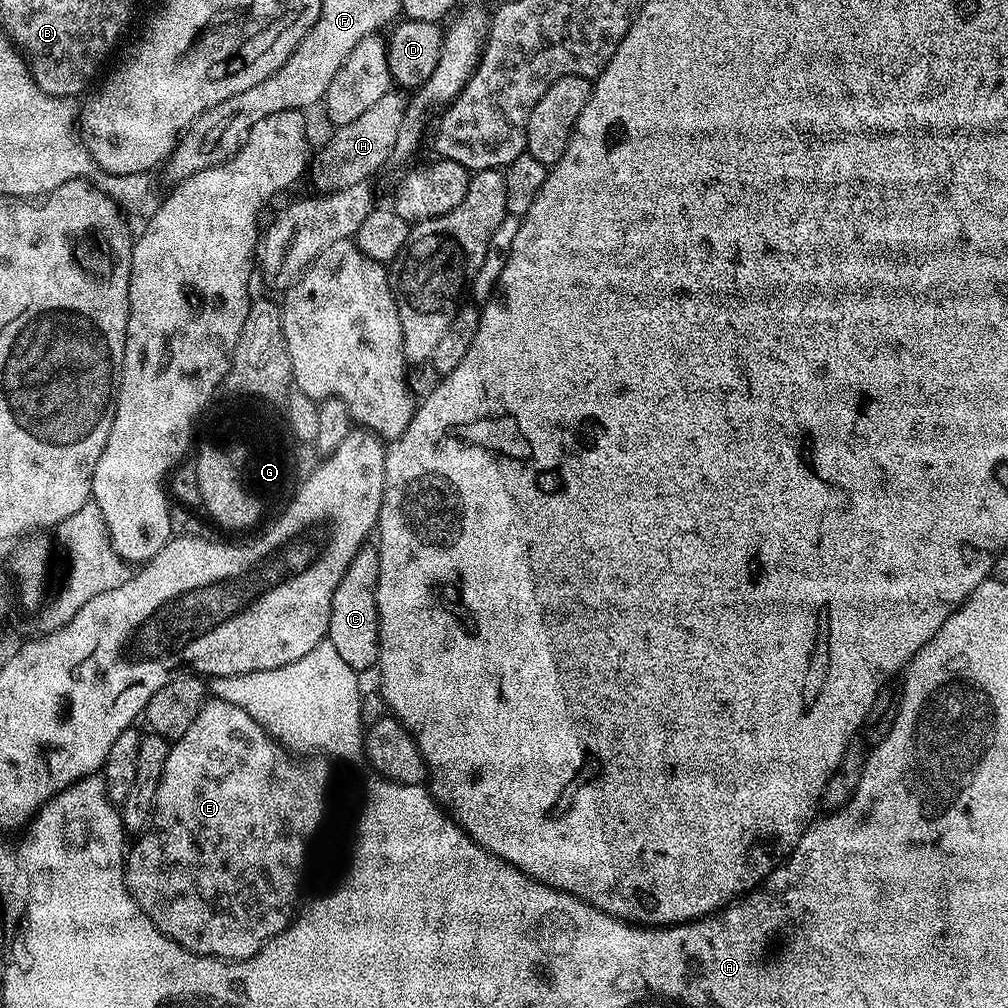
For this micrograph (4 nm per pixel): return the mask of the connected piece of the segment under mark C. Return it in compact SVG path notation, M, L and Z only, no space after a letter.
M369 542L354 556L354 562L342 574L338 590L334 590L334 602L330 602L330 622L326 639L338 650L338 655L346 661L346 666L358 674L367 668L375 669L380 659L380 615L376 591L378 590L378 562L380 549Z

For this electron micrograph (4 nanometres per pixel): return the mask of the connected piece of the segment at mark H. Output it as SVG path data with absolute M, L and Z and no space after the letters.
M390 90L370 106L370 110L354 122L346 122L335 129L336 132L320 149L315 149L310 160L310 177L317 193L341 192L350 186L371 181L372 175L385 163L391 161L394 141L398 139L398 129L402 114L406 114L408 105L405 93Z

